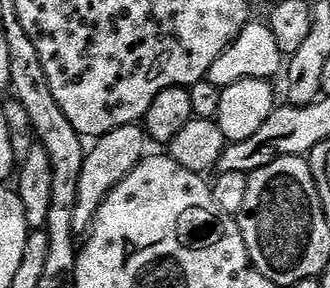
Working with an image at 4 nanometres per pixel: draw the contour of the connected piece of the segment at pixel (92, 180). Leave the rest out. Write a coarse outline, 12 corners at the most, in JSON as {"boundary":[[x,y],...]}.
{"boundary":[[139,123],[98,136],[84,154],[73,229],[145,157]]}

